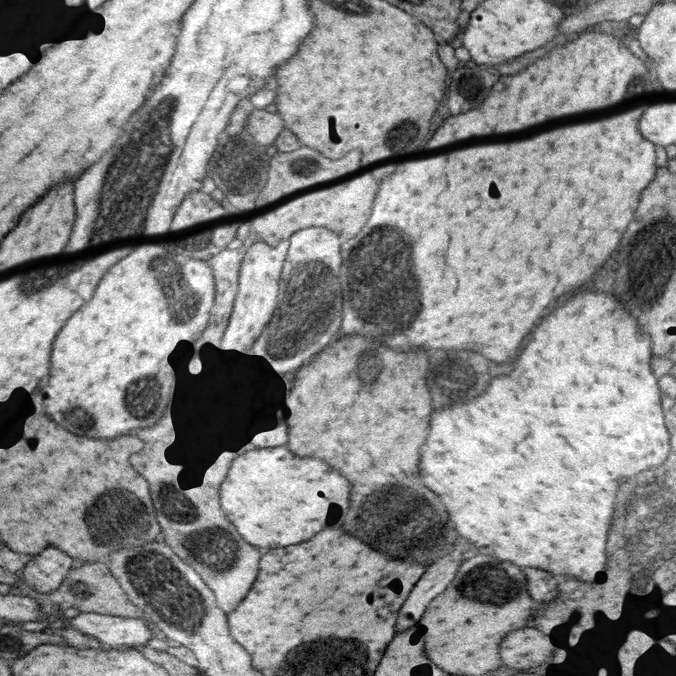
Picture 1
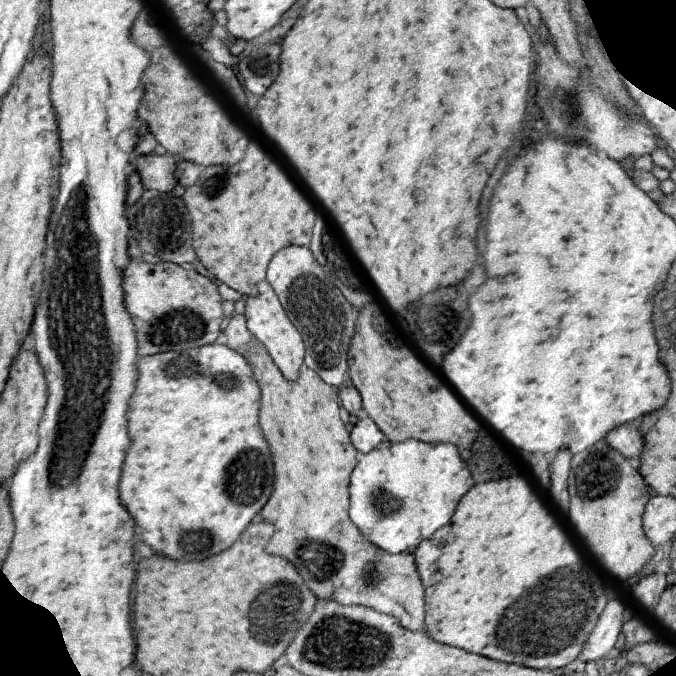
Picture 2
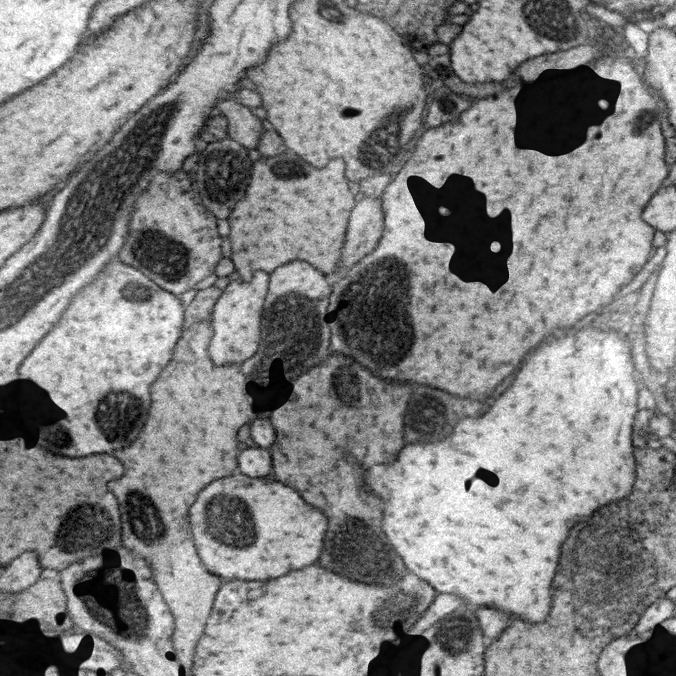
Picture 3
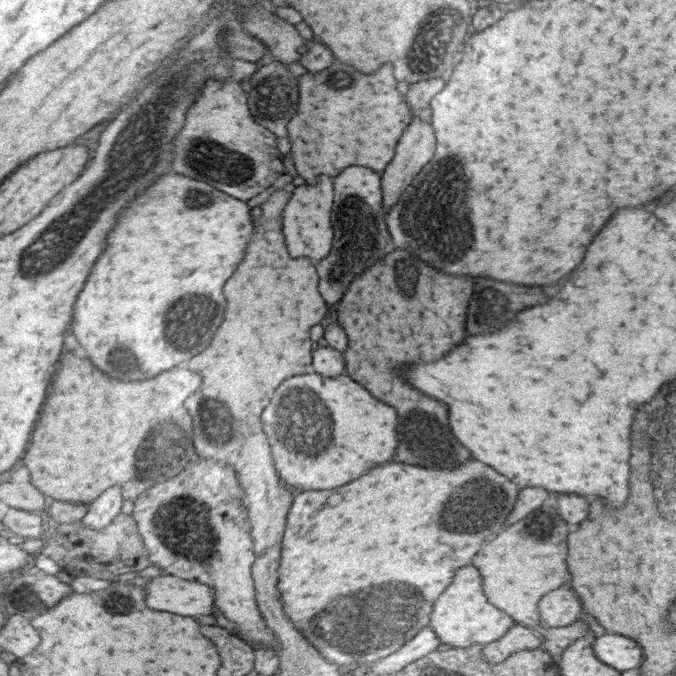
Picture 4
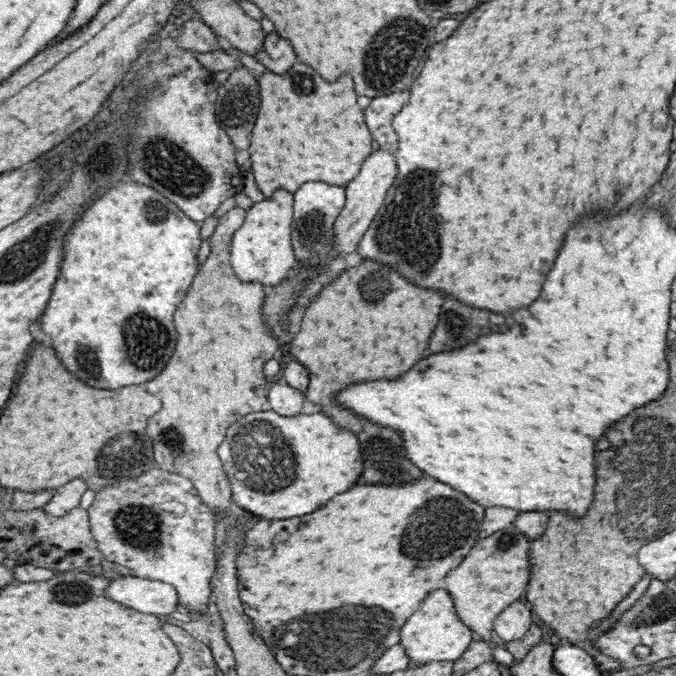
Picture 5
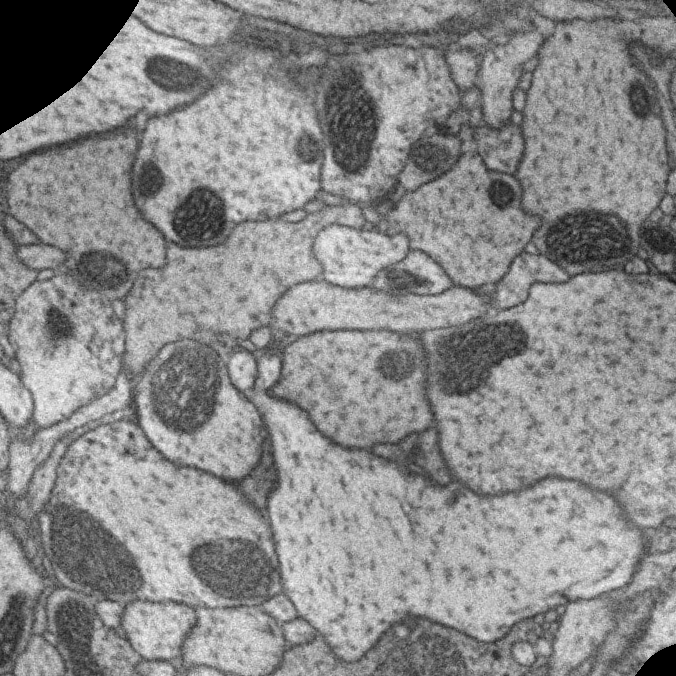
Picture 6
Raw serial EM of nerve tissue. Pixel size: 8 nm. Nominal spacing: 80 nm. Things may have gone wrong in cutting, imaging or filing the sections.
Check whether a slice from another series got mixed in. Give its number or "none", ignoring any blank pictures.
none

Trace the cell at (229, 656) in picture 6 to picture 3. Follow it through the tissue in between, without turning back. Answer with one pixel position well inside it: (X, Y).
(426, 675)

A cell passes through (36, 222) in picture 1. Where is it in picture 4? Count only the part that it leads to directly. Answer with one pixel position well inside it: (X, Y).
(24, 196)

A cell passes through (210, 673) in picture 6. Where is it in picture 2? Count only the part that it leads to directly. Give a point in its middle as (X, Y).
(662, 519)

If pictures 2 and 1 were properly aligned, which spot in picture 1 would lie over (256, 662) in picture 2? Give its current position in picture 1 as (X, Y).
(74, 540)

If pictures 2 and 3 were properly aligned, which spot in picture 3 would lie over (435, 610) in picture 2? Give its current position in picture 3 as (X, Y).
(204, 641)

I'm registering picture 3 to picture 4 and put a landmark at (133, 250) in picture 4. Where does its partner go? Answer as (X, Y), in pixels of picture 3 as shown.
(71, 329)

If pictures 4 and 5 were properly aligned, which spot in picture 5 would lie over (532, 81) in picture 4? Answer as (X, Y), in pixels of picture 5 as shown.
(499, 85)

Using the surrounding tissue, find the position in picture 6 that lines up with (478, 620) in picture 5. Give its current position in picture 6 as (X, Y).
(184, 655)

